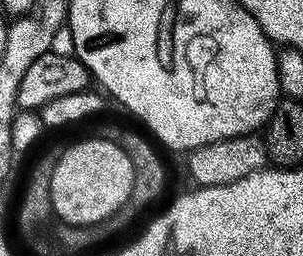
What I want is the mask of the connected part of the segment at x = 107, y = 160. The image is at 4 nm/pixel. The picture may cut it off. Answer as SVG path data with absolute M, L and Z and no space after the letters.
M83 139L63 152L58 152L55 168L51 174L51 204L55 216L62 223L71 223L74 227L94 227L108 222L110 215L118 213L128 206L131 190L135 184L135 174L131 159L124 153L118 142L107 139Z

